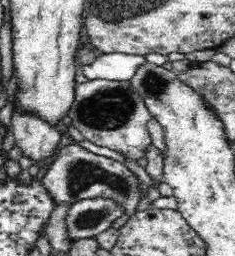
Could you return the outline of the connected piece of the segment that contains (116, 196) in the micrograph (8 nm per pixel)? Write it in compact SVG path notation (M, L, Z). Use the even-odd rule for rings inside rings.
M77 144L64 146L57 149L53 162L42 178L41 182L50 197L56 204L72 206L78 200L84 198L109 198L119 204L125 214L132 216L138 208L138 202L143 197L141 181L128 167L119 161L94 154Z

